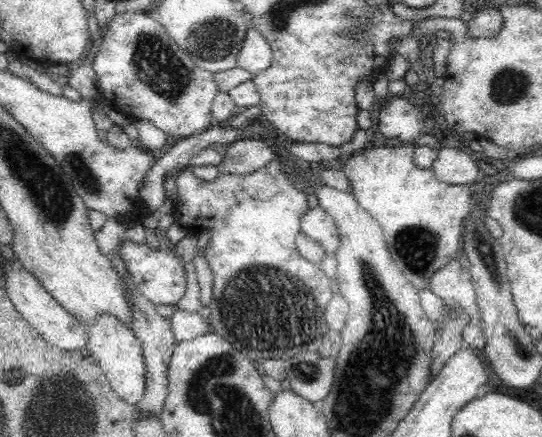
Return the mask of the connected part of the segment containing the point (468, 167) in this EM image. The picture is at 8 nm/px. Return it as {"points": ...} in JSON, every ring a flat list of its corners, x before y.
{"points":[[452,147,439,148,432,171,440,183,448,185,468,185,478,177,478,166,462,150]]}

